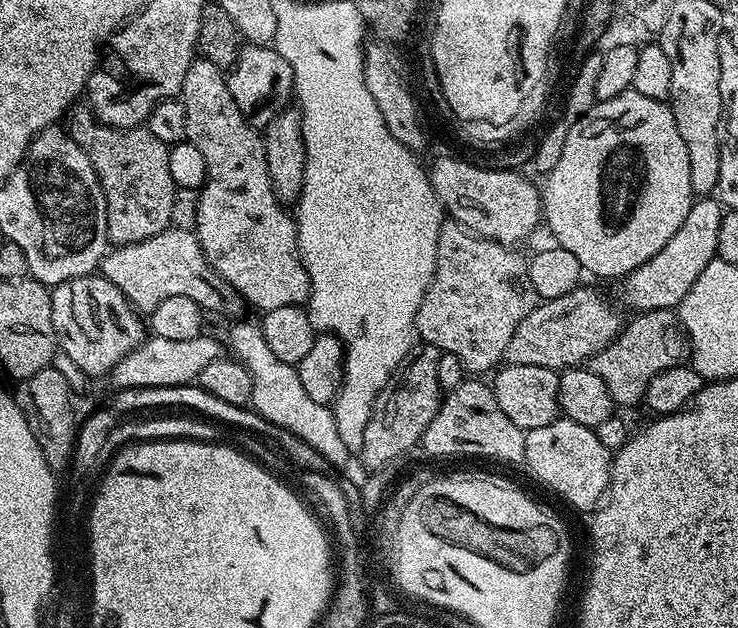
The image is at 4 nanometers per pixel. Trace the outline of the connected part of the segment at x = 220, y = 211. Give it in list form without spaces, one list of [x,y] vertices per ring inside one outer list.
[[[203,58],[193,60],[190,70],[186,70],[180,96],[186,106],[187,143],[198,146],[206,162],[206,179],[198,192],[200,201],[196,204],[194,231],[210,266],[214,266],[220,277],[234,286],[245,305],[252,307],[253,304],[257,313],[278,310],[278,306],[303,305],[310,294],[310,278],[300,260],[296,222],[293,213],[289,209],[287,212],[284,209],[287,207],[274,194],[263,135],[257,125],[248,123],[238,110],[228,89],[225,69]]]

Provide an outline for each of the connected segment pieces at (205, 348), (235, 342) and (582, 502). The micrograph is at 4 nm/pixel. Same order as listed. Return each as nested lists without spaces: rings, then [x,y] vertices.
[[[201,334],[198,338],[186,338],[186,342],[174,342],[174,338],[158,338],[152,336],[145,339],[140,347],[135,348],[110,373],[110,380],[121,388],[165,388],[166,386],[191,385],[202,374],[209,362],[221,359],[220,344],[209,334]]]
[[[242,321],[233,323],[235,325],[230,330],[230,346],[237,352],[233,352],[237,359],[247,365],[254,378],[254,394],[251,402],[253,411],[272,424],[290,430],[296,437],[302,438],[304,442],[309,443],[314,450],[322,454],[334,468],[346,465],[352,458],[352,453],[339,435],[331,407],[316,402],[306,393],[299,369],[275,357],[257,323]]]
[[[557,418],[546,426],[525,431],[524,464],[544,488],[561,496],[572,508],[591,513],[605,499],[612,473],[613,453],[598,442],[595,428],[578,426],[578,422]]]

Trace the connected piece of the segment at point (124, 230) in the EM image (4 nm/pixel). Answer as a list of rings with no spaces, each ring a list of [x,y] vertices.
[[[80,102],[67,113],[66,131],[90,158],[94,174],[108,203],[108,238],[113,245],[136,244],[158,234],[173,223],[172,207],[178,189],[170,178],[169,145],[163,144],[147,126],[112,128],[96,119],[87,103]]]

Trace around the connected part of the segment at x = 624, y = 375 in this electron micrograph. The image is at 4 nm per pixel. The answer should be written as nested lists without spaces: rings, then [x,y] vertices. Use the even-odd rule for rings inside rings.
[[[671,308],[641,312],[631,317],[633,320],[621,327],[620,333],[613,338],[597,356],[593,356],[590,367],[610,390],[613,405],[632,408],[639,405],[646,394],[646,386],[662,370],[670,370],[681,363],[686,356],[686,337],[680,326],[680,317]]]

